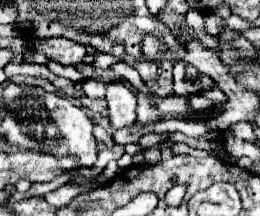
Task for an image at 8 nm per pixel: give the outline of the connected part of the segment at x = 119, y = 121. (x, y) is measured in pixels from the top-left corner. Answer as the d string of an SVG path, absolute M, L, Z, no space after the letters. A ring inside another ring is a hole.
M112 81L106 89L106 101L108 107L105 111L90 111L89 117L112 137L116 130L136 121L136 95L122 81Z

